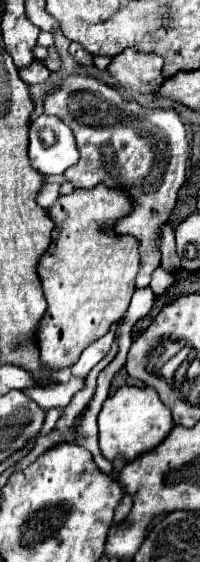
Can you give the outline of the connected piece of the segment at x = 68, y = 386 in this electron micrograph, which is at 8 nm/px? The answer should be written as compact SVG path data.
M71 377L69 383L61 383L61 385L53 385L53 387L31 387L25 389L25 393L37 403L43 405L43 409L51 409L51 407L59 407L61 411L69 405L71 397L81 391L85 387L85 379L81 377Z

